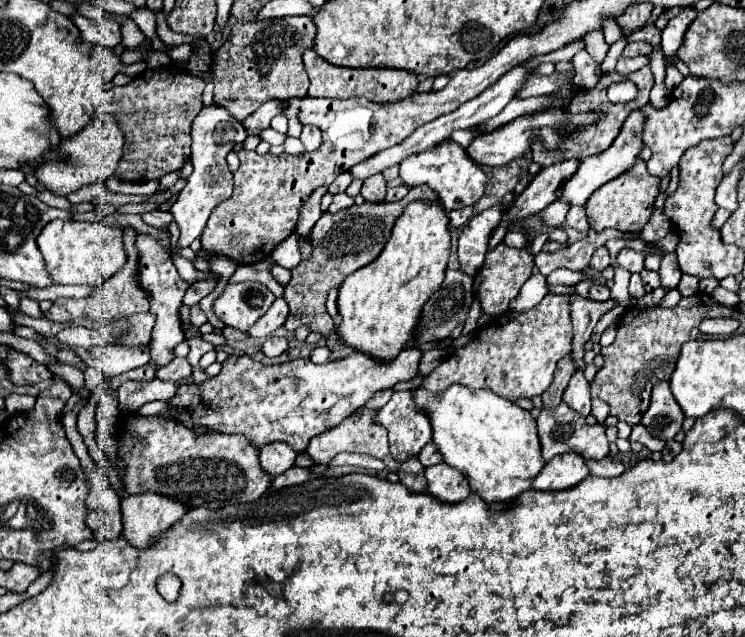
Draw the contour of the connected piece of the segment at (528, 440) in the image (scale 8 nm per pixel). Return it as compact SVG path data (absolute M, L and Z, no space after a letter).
M453 383L447 387L447 391L439 391L439 393L417 387L411 391L411 395L413 395L417 409L425 411L431 421L433 443L443 455L443 461L459 469L467 477L471 491L479 493L483 499L487 499L495 507L505 507L517 495L531 489L531 479L539 473L539 469L543 469L545 461L541 459L535 419L531 417L529 411L495 395L491 389L469 389L459 383Z

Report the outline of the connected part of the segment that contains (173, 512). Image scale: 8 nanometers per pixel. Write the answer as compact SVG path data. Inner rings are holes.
M127 495L121 501L121 513L123 539L135 547L151 547L159 535L165 535L177 521L181 521L181 517L187 513L187 507L183 507L183 503L175 503L173 499L163 499L163 495Z

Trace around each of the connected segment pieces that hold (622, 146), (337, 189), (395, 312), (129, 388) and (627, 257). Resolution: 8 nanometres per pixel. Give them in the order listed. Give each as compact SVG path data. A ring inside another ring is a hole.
M637 109L637 111L631 111L631 115L625 119L623 127L621 127L621 133L617 135L617 139L613 141L613 145L599 153L599 155L593 155L591 159L583 159L577 167L577 171L571 175L571 179L567 179L567 183L563 183L563 189L561 189L561 195L559 195L559 201L567 201L569 205L585 205L585 201L589 199L589 195L599 189L601 185L605 185L607 181L615 179L617 175L621 175L623 171L627 171L635 159L637 159L637 153L641 151L643 147L643 141L641 141L641 131L643 131L643 113Z
M345 171L345 173L341 173L331 185L329 185L329 193L331 195L335 195L335 193L341 193L341 191L345 191L347 189L347 185L353 181L353 177L351 177L351 173L349 171Z
M411 201L403 209L403 213L395 219L391 237L385 243L379 257L375 261L371 261L369 265L361 267L359 271L351 273L339 287L337 307L339 307L341 321L343 321L337 329L339 337L349 347L369 353L381 361L389 361L401 349L405 349L407 343L411 341L411 331L419 319L419 311L423 309L427 295L431 295L431 291L437 291L443 281L447 259L449 259L449 247L451 247L449 239L451 239L449 217L447 217L443 205L439 201L437 203L435 201L429 201L429 203L427 201Z
M151 379L151 381L125 381L119 387L119 407L121 411L137 411L141 405L157 399L173 399L177 383Z
M621 249L619 255L617 255L617 263L623 269L631 271L631 273L639 273L643 269L643 259L645 259L643 255L639 255L639 253L631 251L631 249Z

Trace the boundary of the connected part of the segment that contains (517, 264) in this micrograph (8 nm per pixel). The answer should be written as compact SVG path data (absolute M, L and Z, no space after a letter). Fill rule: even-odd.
M499 243L495 249L487 251L485 263L473 279L473 291L477 301L481 303L483 313L491 317L499 317L509 311L509 303L517 297L521 285L531 277L531 269L535 265L533 259L535 257L527 249L513 249L513 247L507 247L505 243Z

